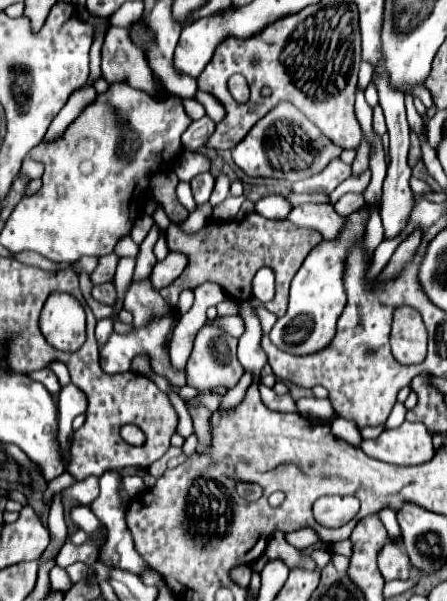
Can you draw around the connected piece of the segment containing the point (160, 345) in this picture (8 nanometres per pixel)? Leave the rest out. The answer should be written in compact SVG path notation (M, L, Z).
M167 314L167 316L155 318L147 326L133 326L133 330L129 330L127 334L113 332L109 336L107 344L99 350L103 372L107 372L107 374L123 374L123 372L129 372L131 370L131 362L133 362L135 356L147 356L154 373L163 376L163 378L167 378L177 388L185 386L187 384L185 370L175 370L173 364L171 364L169 354L167 354L167 340L169 340L171 330L175 328L175 322L177 322L177 316L175 314L171 314L171 316Z

